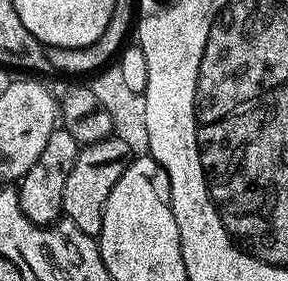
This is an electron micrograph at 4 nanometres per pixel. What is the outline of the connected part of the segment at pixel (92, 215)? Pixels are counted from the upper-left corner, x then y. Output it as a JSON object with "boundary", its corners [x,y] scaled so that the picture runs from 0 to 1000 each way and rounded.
{"boundary":[[[389,484],[288,520],[226,641],[215,772],[267,811],[281,811],[281,826],[295,826],[323,851],[340,851],[351,826],[351,797],[365,769],[365,712],[378,712],[378,683],[392,683],[392,655],[420,641],[420,612],[434,612],[462,548],[462,537],[441,523],[438,498],[413,488]]]}

